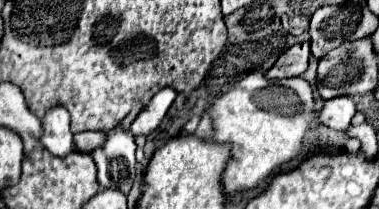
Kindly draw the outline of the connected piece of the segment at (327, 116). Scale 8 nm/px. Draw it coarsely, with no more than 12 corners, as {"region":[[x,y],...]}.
{"region":[[351,97],[325,101],[319,121],[345,131],[351,125],[357,103]]}

